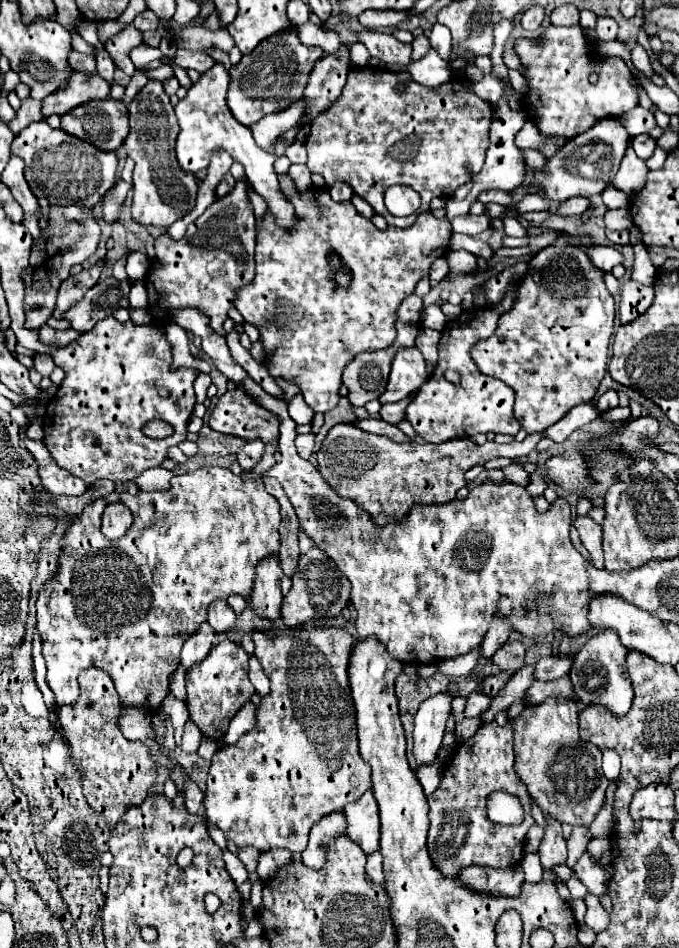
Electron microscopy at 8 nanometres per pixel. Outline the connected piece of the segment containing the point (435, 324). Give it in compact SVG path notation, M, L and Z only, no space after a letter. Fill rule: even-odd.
M437 305L425 307L423 313L421 313L421 325L423 325L423 327L441 331L441 329L445 327L445 321L447 321L447 317L443 315L443 311L441 311Z

